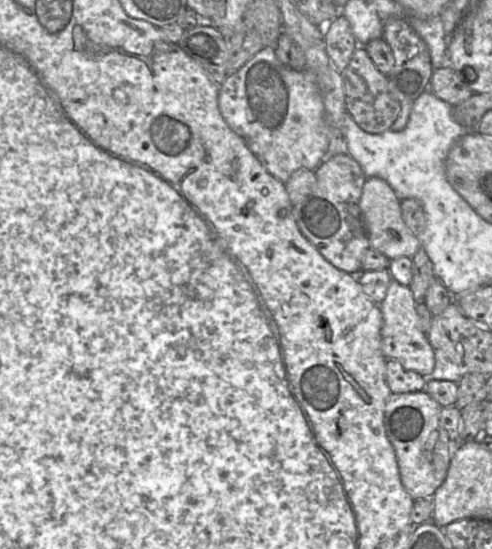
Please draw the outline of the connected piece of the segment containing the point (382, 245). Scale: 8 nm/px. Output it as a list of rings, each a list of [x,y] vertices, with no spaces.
[[[379,177],[366,179],[360,198],[360,212],[370,248],[381,252],[389,260],[406,256],[413,258],[421,245],[419,237],[412,234],[402,219],[400,201],[389,184]]]

